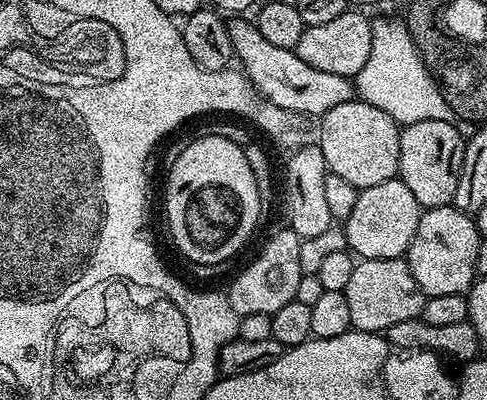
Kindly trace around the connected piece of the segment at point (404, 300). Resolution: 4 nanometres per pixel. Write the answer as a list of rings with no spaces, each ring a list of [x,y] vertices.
[[[403,257],[360,260],[343,294],[345,299],[349,299],[352,330],[360,333],[386,334],[387,329],[396,323],[405,323],[405,319],[419,317],[425,300],[421,287],[417,287],[413,279],[413,271],[409,271]]]

